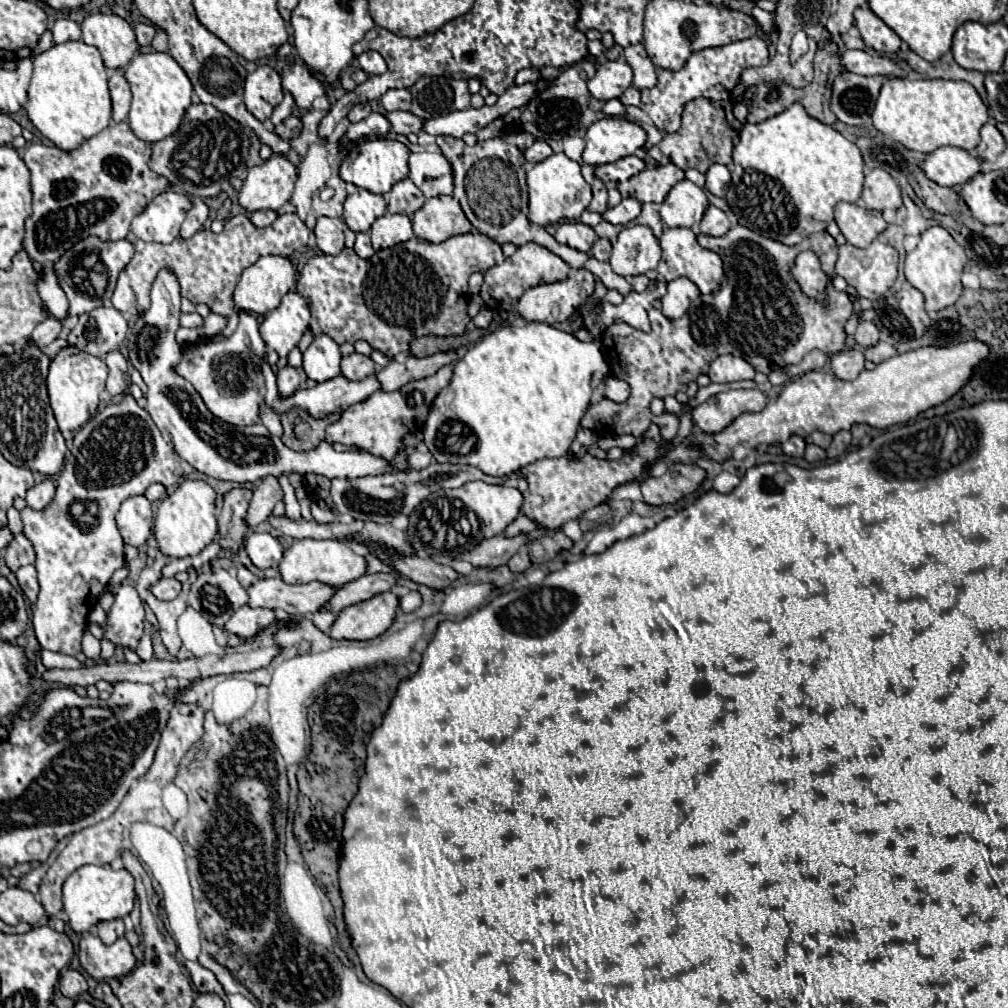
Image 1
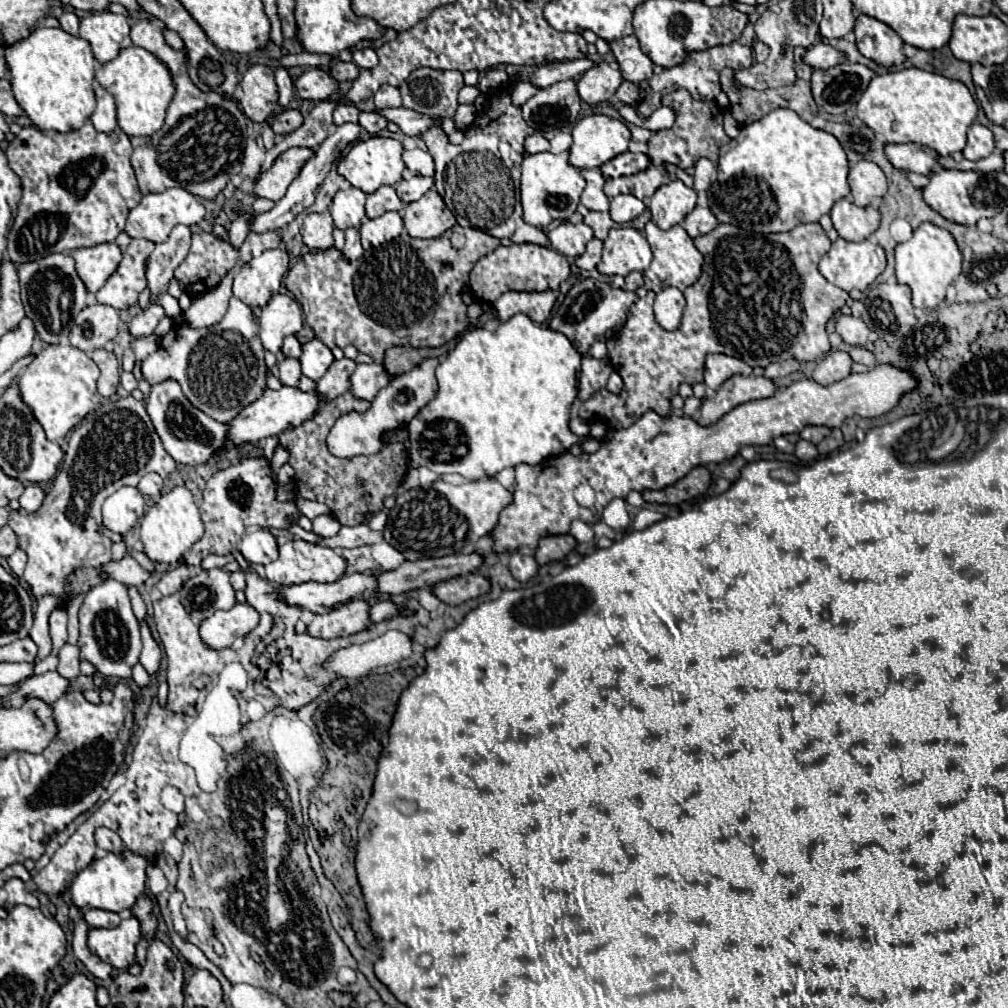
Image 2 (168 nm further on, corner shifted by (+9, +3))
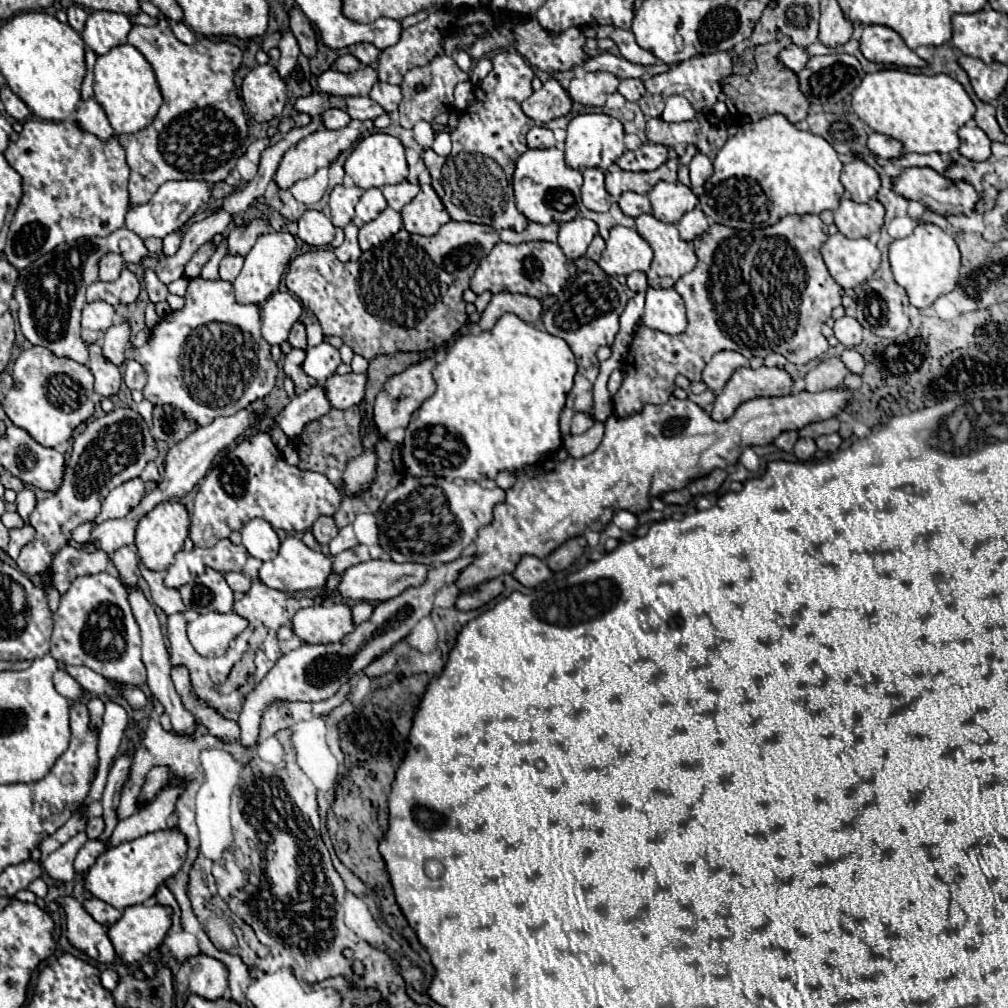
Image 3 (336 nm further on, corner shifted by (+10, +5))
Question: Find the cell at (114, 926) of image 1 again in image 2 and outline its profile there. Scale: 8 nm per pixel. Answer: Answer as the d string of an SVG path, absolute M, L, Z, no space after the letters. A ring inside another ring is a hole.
M86 909L84 921L88 923L88 927L98 927L98 929L110 929L110 927L120 925L120 917L112 911L104 911L104 909Z

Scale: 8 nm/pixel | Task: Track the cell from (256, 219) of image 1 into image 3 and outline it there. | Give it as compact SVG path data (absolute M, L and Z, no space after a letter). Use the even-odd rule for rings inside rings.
M227 255L227 257L221 261L221 269L219 269L221 279L225 279L225 281L235 281L235 277L237 277L239 271L241 271L241 267L243 267L243 257Z

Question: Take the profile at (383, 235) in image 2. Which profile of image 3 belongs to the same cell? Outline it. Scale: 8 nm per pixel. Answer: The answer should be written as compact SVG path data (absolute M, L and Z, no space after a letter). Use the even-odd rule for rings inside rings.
M387 207L377 219L365 223L359 229L359 247L361 247L361 251L367 251L367 249L379 245L381 241L393 237L401 227L403 227L401 213Z

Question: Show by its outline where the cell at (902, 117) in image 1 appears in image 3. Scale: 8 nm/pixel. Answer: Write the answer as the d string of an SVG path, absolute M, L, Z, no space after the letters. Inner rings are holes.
M901 69L867 73L853 91L853 111L873 131L903 143L905 153L953 153L959 147L957 129L965 125L975 105L955 79L949 75L917 75Z

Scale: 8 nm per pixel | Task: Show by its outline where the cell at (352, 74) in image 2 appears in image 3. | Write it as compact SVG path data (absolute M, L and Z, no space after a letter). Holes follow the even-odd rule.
M343 55L343 57L339 57L339 59L333 63L333 67L335 67L337 71L341 71L341 73L353 73L353 71L357 71L357 69L361 67L361 63L359 63L359 59L355 59L353 55Z

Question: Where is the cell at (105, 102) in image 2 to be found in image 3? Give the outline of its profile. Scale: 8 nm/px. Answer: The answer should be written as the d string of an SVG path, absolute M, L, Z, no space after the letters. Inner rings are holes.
M93 97L87 99L87 101L81 101L77 105L77 109L75 109L75 121L77 121L77 125L83 131L99 137L101 141L107 141L107 139L113 137L113 129L109 125L103 109L99 107L99 103Z

